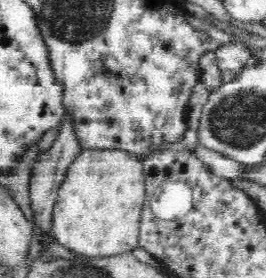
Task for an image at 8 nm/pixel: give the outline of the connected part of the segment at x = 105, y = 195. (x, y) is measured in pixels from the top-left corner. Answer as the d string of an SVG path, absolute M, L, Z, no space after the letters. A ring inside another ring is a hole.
M83 149L69 165L52 212L50 234L59 244L89 258L121 256L139 246L146 177L140 157L124 150Z

